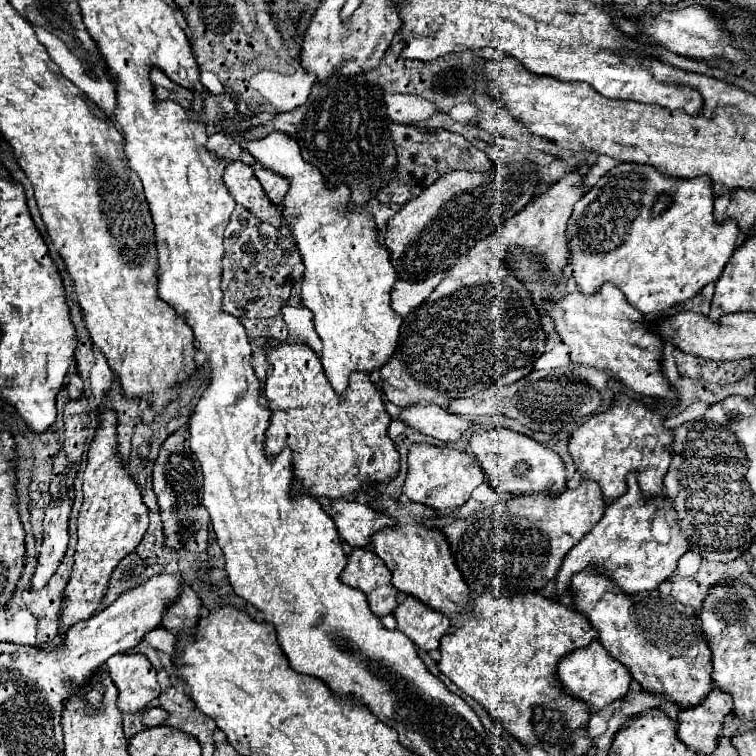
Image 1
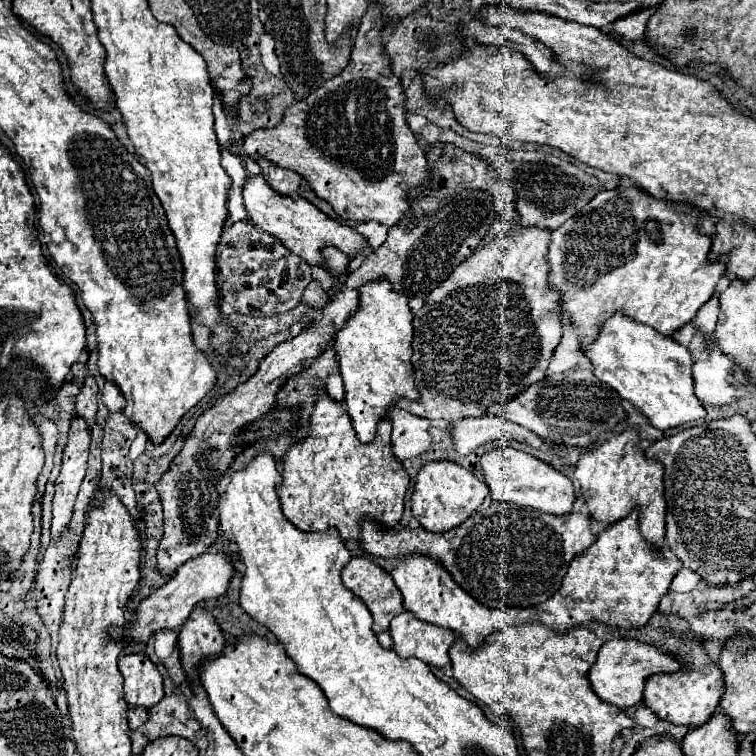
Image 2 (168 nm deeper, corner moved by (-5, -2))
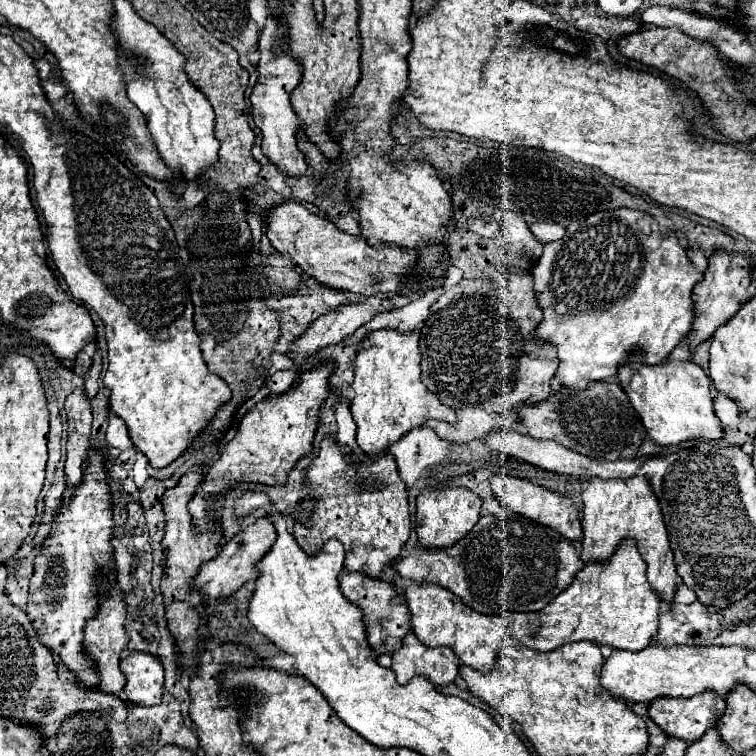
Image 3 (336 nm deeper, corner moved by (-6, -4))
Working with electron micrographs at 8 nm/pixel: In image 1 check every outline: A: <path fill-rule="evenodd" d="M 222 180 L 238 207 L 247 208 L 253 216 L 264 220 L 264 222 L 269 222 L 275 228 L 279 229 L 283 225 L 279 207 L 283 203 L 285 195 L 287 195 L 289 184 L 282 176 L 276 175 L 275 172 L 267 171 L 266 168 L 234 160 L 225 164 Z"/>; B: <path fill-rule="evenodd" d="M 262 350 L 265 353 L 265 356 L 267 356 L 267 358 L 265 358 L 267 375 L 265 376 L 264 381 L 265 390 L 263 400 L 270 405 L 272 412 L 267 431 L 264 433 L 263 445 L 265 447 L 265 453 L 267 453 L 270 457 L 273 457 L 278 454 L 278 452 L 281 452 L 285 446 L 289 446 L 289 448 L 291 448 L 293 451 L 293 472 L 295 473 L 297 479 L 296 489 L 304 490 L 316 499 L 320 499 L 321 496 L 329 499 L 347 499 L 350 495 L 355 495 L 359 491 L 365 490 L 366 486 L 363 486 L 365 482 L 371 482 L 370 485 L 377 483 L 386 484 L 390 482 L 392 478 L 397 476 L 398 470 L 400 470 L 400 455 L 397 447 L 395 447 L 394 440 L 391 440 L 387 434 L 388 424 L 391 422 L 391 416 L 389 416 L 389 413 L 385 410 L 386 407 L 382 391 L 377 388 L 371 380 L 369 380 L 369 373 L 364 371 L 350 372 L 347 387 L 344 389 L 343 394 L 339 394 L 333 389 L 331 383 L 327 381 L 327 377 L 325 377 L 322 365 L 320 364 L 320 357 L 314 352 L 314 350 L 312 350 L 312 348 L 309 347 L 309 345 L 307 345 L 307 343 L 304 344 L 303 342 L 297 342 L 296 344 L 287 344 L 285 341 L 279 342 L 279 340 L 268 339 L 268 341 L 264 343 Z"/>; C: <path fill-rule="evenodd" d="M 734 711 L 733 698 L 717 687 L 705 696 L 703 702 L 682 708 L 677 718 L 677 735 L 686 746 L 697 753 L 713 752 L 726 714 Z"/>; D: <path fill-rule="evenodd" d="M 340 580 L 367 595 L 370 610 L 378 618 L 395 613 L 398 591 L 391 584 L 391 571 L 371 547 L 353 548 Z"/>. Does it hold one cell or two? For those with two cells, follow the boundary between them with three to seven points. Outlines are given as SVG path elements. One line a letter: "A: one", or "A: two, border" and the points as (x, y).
A: two, border (255, 166), (253, 169), (254, 175), (262, 190), (267, 198), (278, 208)
B: one
C: one
D: one

